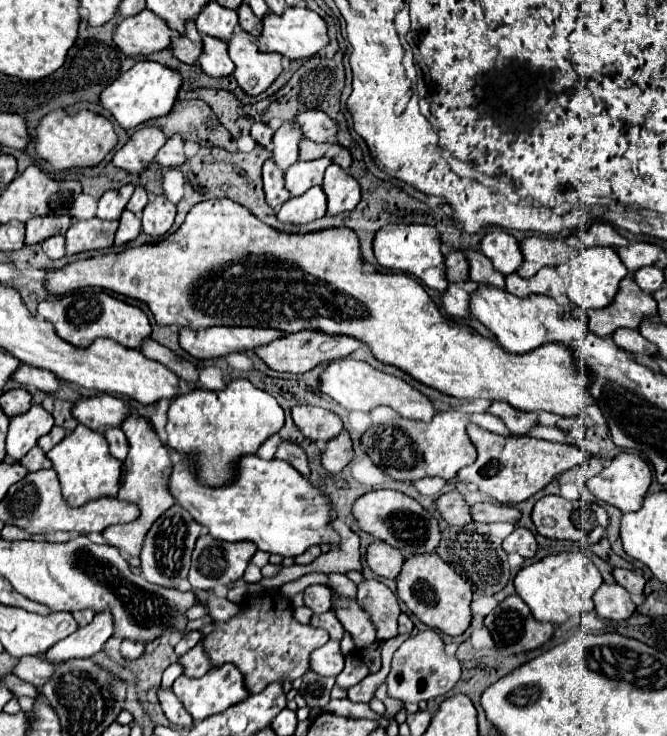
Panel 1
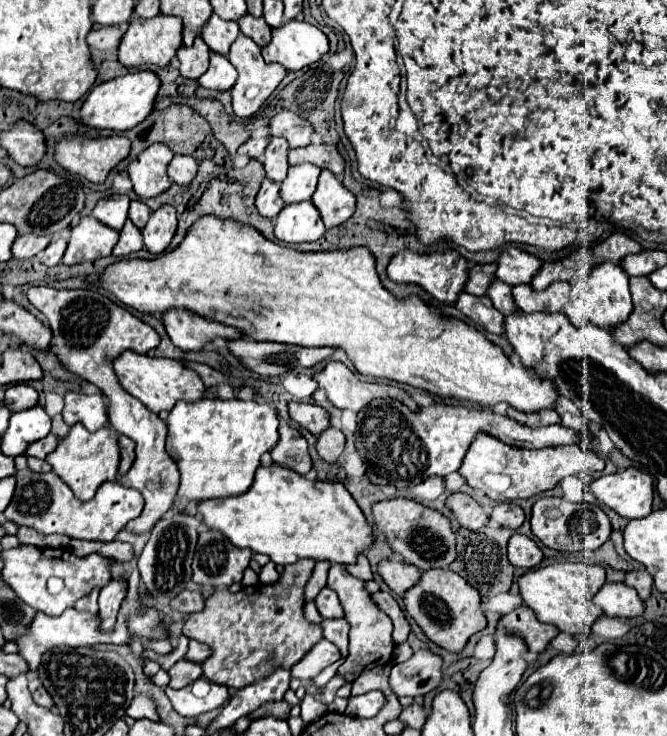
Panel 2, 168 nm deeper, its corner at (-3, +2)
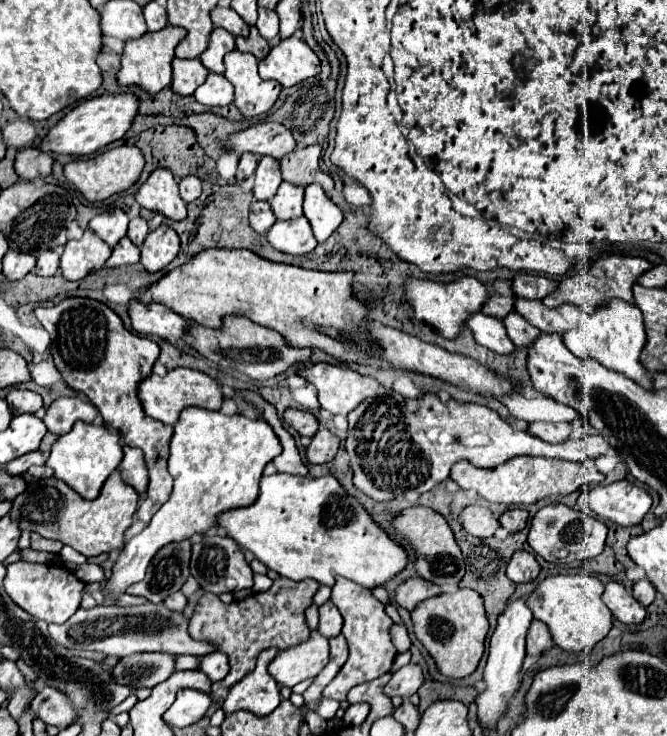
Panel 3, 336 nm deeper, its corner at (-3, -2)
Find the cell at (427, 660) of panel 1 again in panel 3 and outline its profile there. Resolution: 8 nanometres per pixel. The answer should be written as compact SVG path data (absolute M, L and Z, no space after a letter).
M408 663L402 669L392 673L392 679L386 683L384 693L388 697L394 697L394 695L410 697L410 695L414 695L420 689L422 683L424 683L424 673L422 673L420 665Z

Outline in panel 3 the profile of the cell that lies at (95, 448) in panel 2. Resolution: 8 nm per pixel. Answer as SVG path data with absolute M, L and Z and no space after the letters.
M78 421L70 433L56 439L46 465L54 469L54 477L68 483L84 499L96 499L108 475L122 461L122 445L118 441L120 441L118 433L112 433L108 427L104 425L96 427L96 425Z

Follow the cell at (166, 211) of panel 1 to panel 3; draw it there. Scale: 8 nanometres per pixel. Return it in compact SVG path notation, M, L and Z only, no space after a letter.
M160 225L156 231L148 233L146 241L140 247L140 263L146 271L156 273L166 269L168 263L174 261L174 257L180 251L180 239L176 231L168 225Z

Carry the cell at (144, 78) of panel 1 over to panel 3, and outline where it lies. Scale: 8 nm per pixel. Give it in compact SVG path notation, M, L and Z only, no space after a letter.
M130 93L124 95L102 95L102 97L92 97L82 101L80 105L76 105L70 113L66 113L50 131L48 135L42 139L42 143L38 145L40 151L50 151L50 153L58 153L58 155L92 155L96 151L100 151L102 147L106 147L112 141L118 141L126 135L126 131L132 125L132 119L138 111L138 99Z

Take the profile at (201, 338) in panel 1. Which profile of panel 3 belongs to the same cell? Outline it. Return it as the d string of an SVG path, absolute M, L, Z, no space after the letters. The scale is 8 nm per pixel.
M132 297L132 301L128 303L128 315L134 331L156 339L168 339L168 337L182 339L184 327L188 325L184 317L176 315L166 305L142 303L138 297Z

